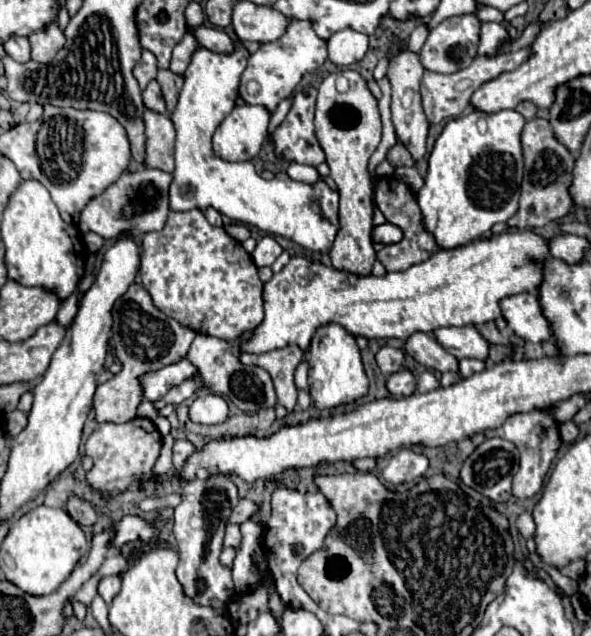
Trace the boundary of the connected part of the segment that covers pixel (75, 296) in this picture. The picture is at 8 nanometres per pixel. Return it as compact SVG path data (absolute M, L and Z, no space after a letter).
M77 287L75 292L73 292L73 294L69 296L67 300L64 300L61 303L61 308L57 313L56 320L62 326L67 327L73 321L73 318L78 311L77 300L79 299L79 296L79 288Z

